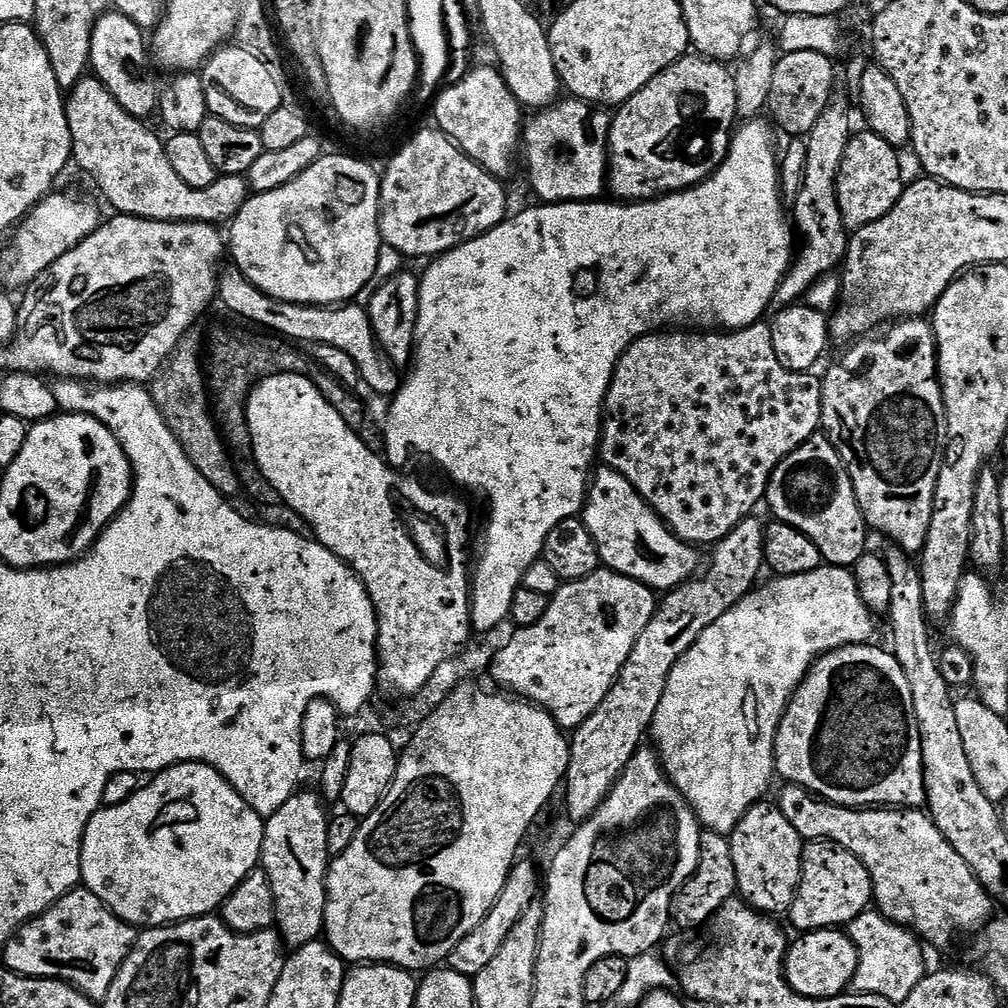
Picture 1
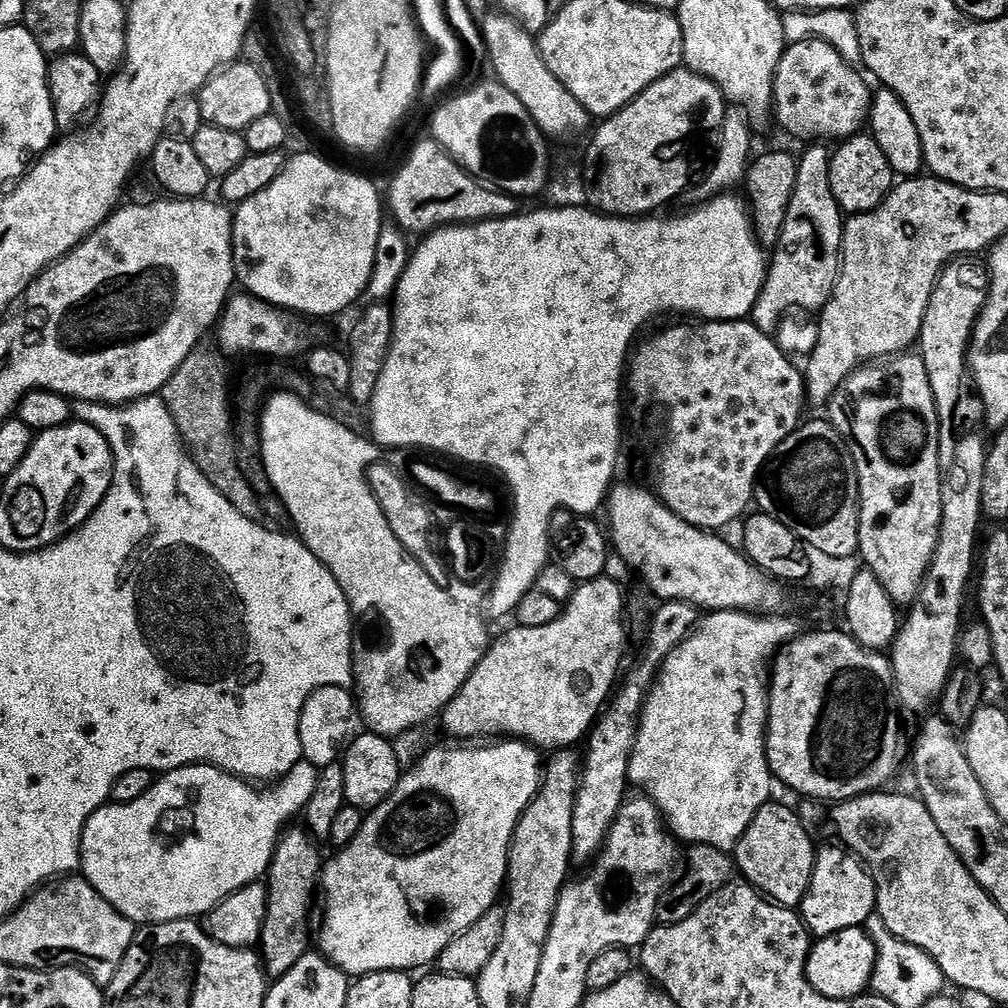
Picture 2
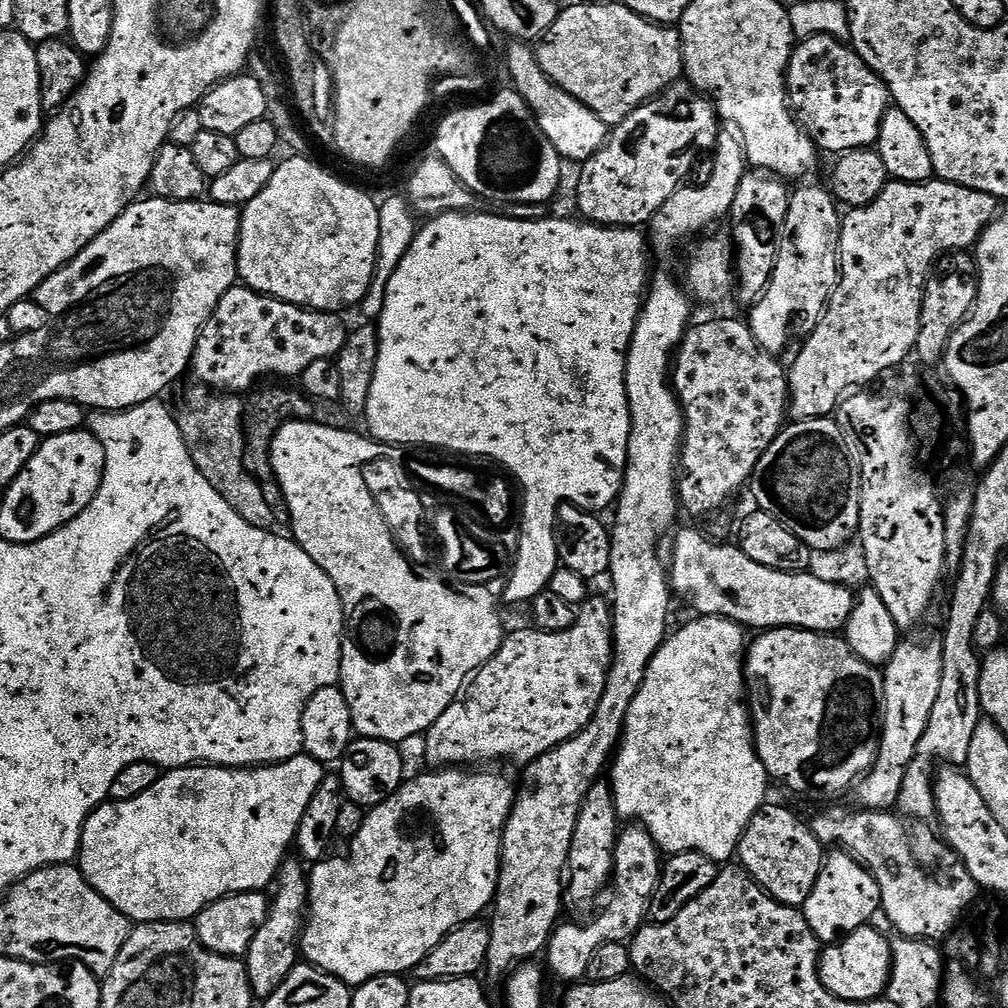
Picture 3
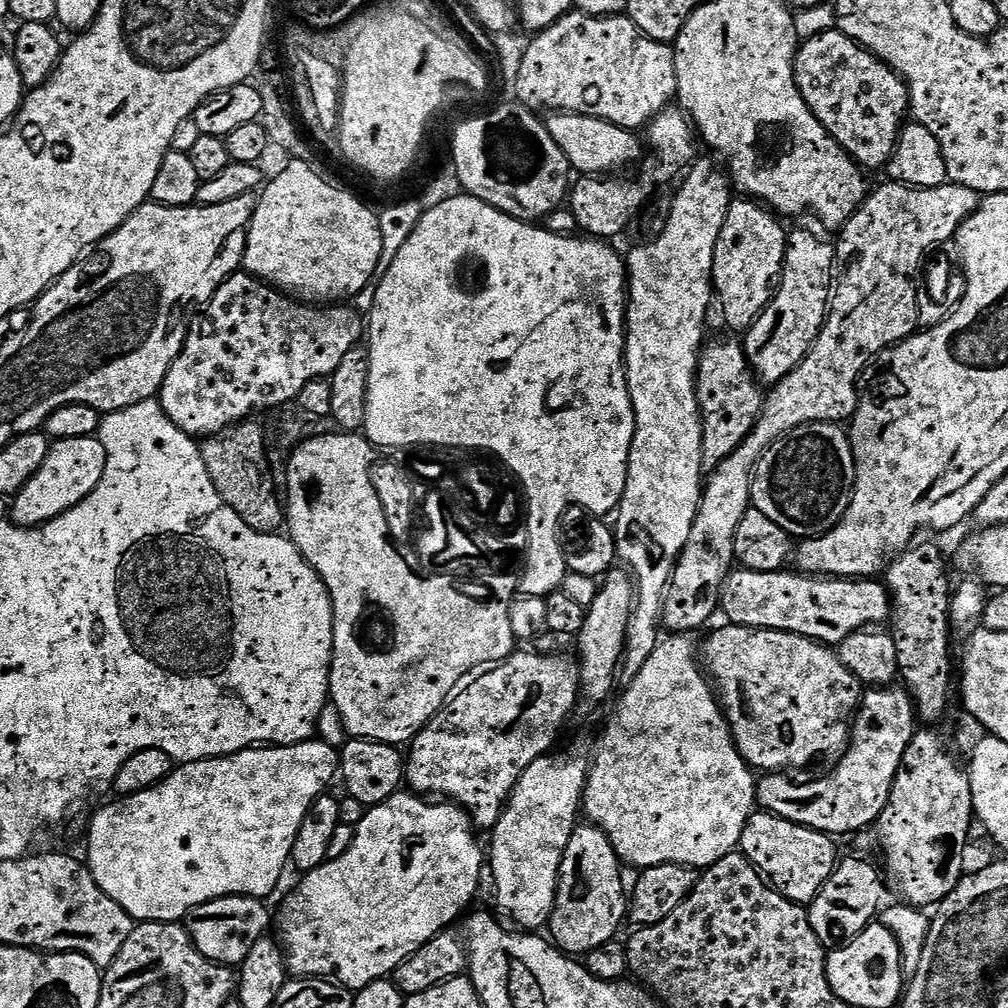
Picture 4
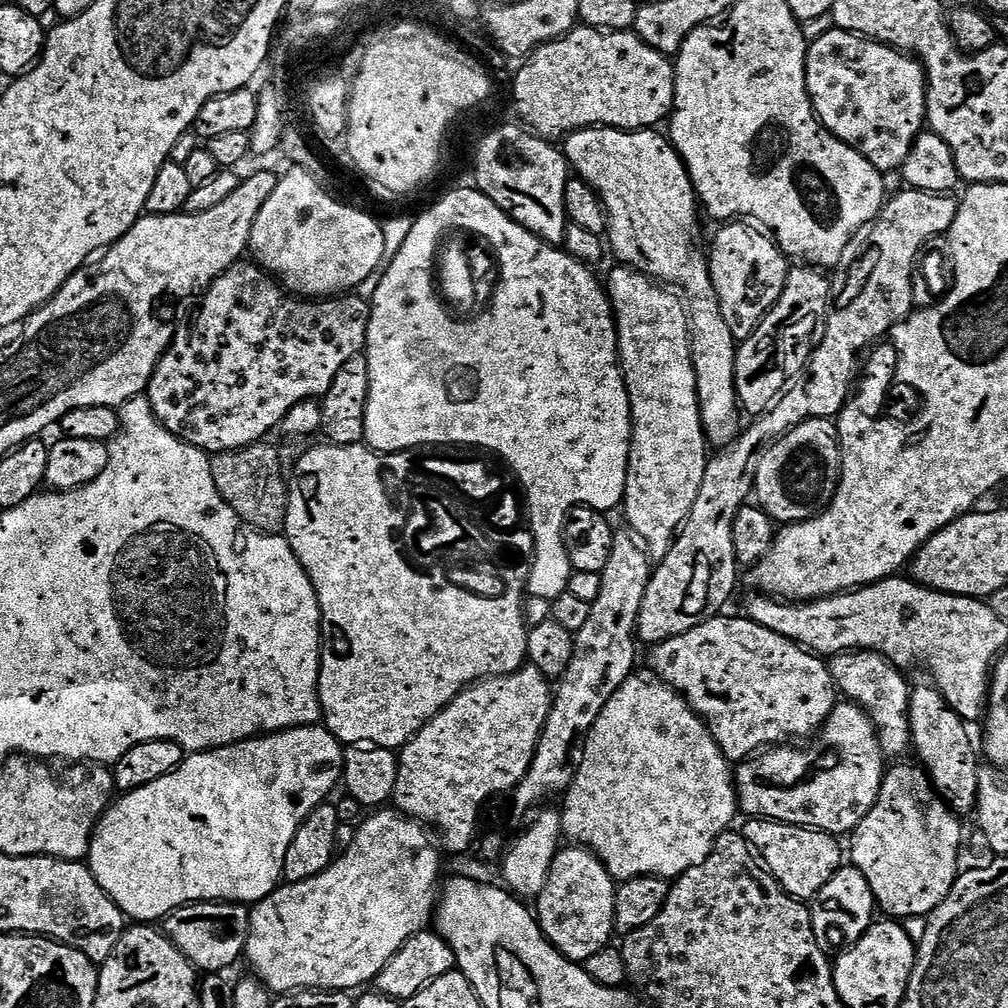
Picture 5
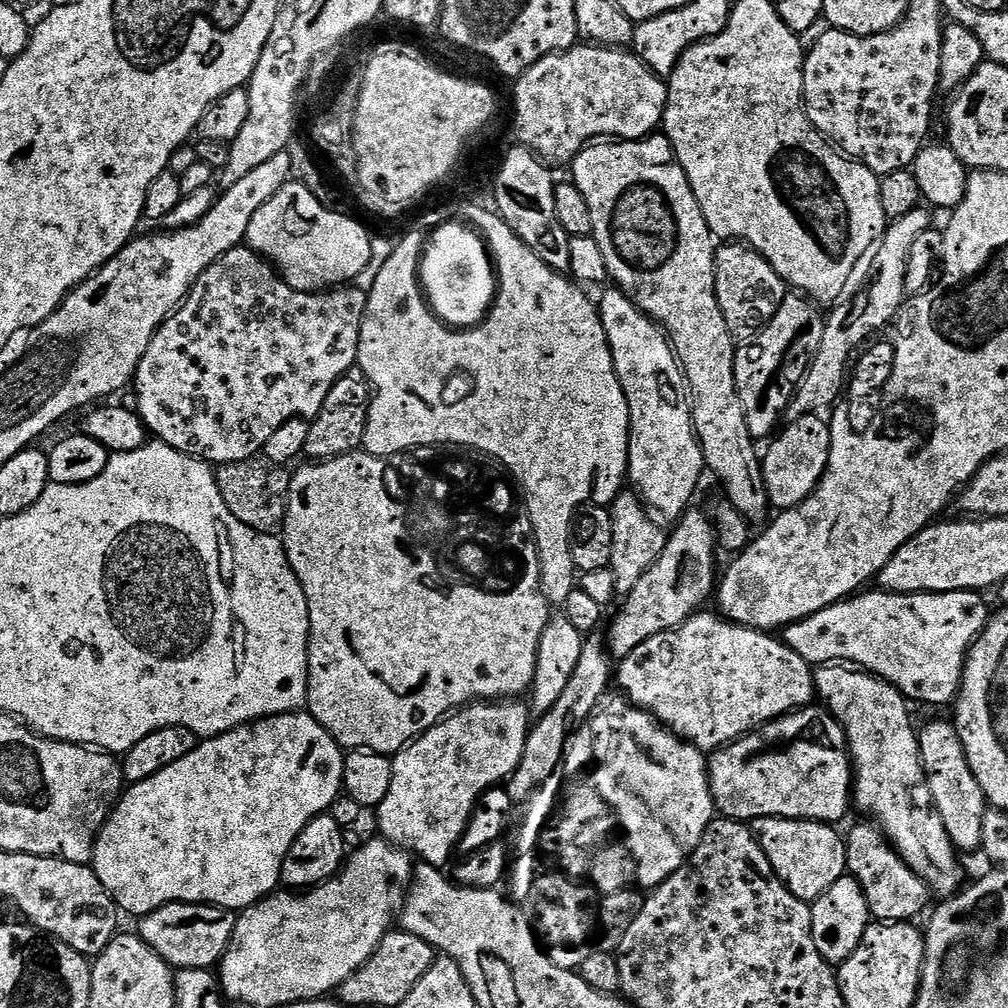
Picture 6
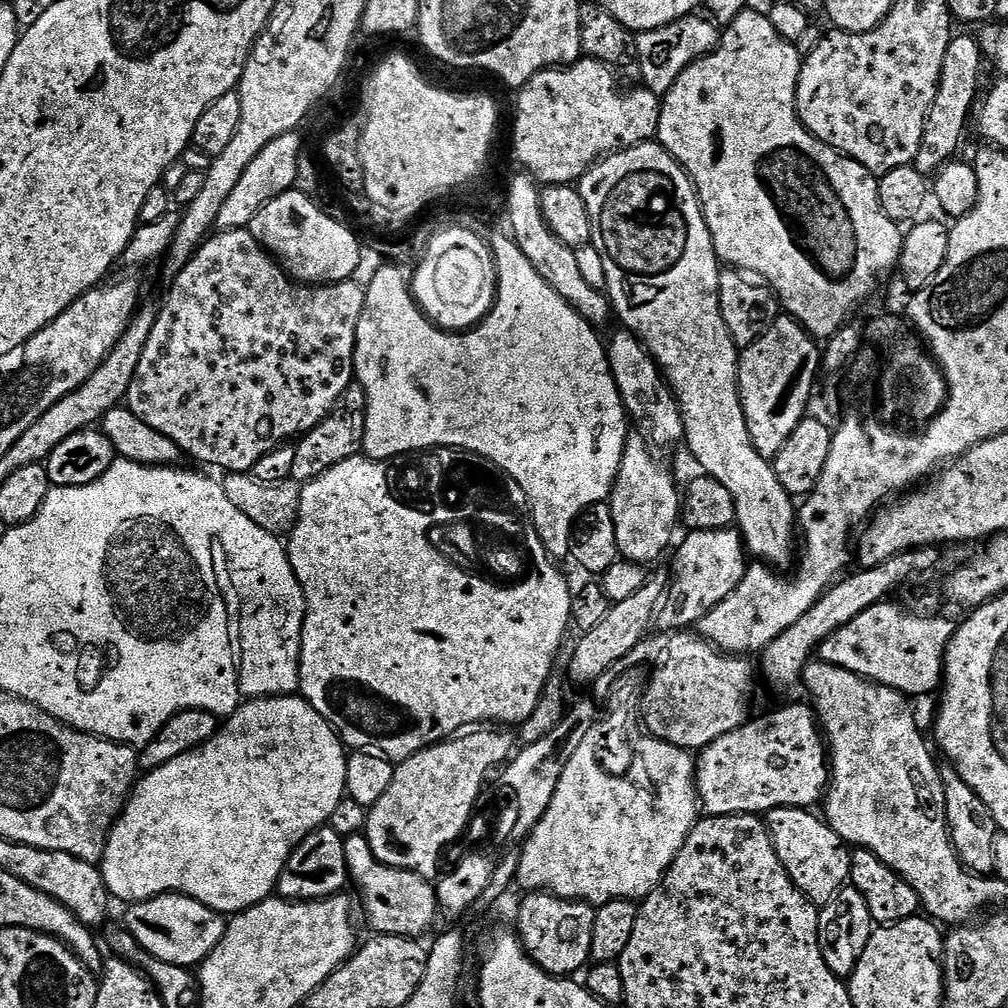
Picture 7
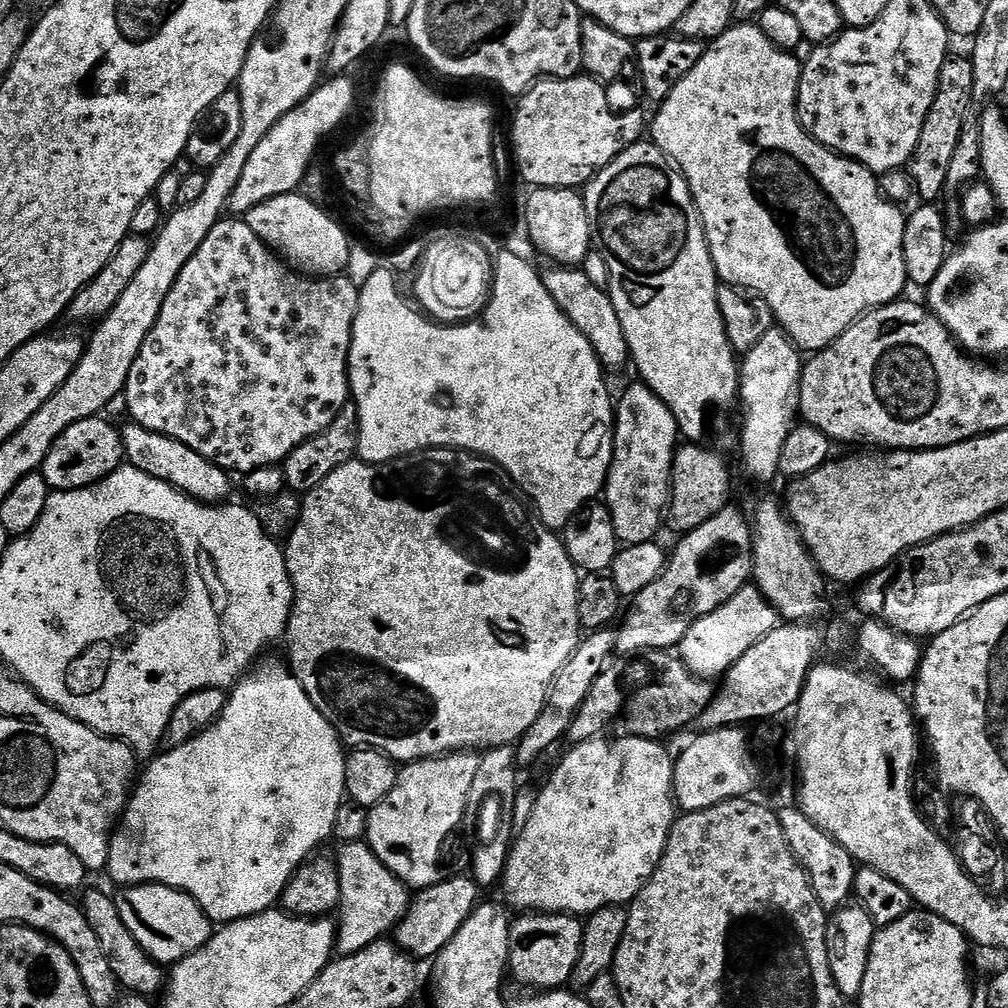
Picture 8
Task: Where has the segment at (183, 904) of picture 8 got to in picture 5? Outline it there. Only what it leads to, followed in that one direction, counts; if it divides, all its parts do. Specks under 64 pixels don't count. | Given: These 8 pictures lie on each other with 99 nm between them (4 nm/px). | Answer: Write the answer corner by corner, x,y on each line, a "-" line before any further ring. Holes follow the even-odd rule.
201,902
175,908
163,921
162,928
169,940
178,946
182,955
204,974
220,974
236,959
244,956
248,941
248,918
245,905
235,902

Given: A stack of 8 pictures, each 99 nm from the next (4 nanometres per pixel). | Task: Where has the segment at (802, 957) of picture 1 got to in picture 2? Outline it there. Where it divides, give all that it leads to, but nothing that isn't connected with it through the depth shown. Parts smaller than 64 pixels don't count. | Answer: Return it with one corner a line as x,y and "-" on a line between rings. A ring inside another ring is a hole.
863,927
851,928
835,932
829,936
821,936
811,945
806,965
806,979
818,994
831,1000
853,1000
855,996
865,995
872,983
872,971
878,961
878,946
873,943

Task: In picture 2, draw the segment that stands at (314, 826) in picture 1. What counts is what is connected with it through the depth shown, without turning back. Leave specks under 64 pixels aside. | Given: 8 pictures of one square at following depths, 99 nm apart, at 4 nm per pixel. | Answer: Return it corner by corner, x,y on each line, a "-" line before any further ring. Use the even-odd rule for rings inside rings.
303,827
292,828
281,835
272,855
272,865
266,873
268,909
258,951
269,977
285,976
303,956
309,955
308,919
312,916
312,899
318,896
318,881
322,876
322,859
317,841
-
289,831
289,832
288,832

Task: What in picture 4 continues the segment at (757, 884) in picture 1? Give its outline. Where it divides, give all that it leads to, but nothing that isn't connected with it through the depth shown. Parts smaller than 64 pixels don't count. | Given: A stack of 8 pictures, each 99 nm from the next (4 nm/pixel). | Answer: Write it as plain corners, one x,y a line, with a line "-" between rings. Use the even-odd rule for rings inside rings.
756,810
742,830
738,848
777,892
795,904
808,906
836,869
836,844
837,841
825,832
795,824
772,812

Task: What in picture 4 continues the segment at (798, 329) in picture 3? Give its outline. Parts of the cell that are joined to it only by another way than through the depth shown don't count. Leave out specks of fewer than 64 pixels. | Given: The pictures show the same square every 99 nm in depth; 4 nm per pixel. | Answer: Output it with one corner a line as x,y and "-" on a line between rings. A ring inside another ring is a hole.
792,232
788,238
788,249
784,255
784,273
780,275
780,287
776,289
776,297
766,306
766,310
754,322
754,326
749,328
746,335
743,337
742,343
744,345
744,352
748,355
748,365
752,367
752,371
756,374
756,379
760,381
761,385
771,386
777,384
782,378
786,378
786,374
794,371
800,363
806,358
806,354
812,349
812,345
816,343
818,334
824,325
824,319
828,316
828,305
830,303
830,289
834,284
834,275
832,276
832,263
838,260
838,252
835,247
832,248
824,240
819,240
812,232

